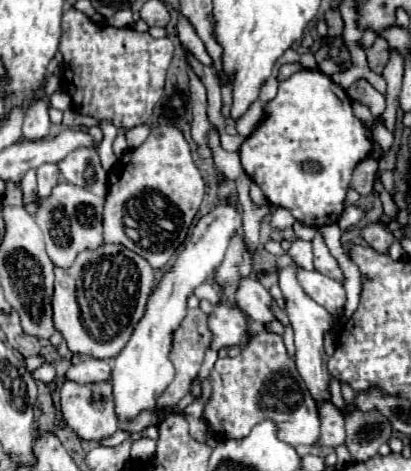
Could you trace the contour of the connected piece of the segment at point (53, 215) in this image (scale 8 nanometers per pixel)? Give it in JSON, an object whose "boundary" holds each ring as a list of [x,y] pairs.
{"boundary":[[[69,182],[57,184],[47,198],[35,196],[35,200],[33,200],[33,204],[37,206],[35,222],[39,224],[39,228],[45,236],[47,254],[55,266],[71,266],[77,252],[81,252],[85,248],[101,246],[101,242],[103,242],[103,226],[101,226],[103,202],[105,202],[103,198],[99,198],[87,190],[81,190],[79,186],[73,186]]]}

